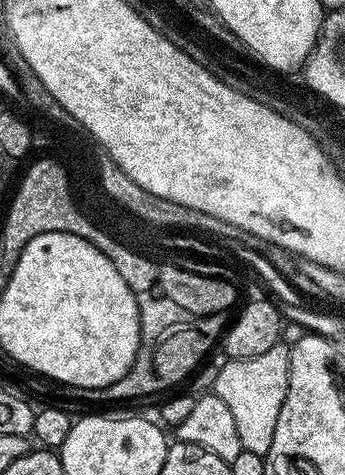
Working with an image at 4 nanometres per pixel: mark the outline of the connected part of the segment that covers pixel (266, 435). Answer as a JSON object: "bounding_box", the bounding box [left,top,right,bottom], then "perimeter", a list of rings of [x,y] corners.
{"bounding_box":[213,343,291,457],"perimeter":[[[287,343],[275,344],[263,354],[235,357],[227,359],[226,363],[216,374],[213,393],[226,403],[234,416],[235,426],[238,429],[238,438],[241,449],[248,453],[267,457],[272,452],[274,429],[277,426],[278,414],[281,413],[282,402],[286,398],[289,386],[289,354],[291,349]]]}

